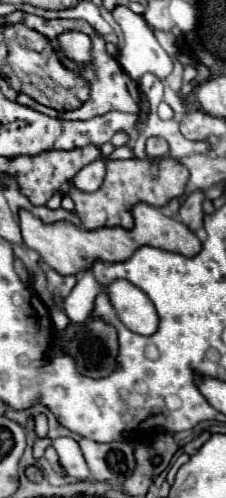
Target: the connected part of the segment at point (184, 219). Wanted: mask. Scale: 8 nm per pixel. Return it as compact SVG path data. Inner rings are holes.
M193 191L185 203L181 205L181 211L179 211L179 219L181 223L185 223L191 231L203 227L203 201L205 201L205 193L203 191Z

